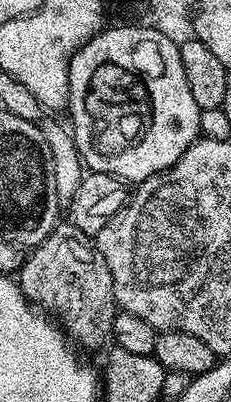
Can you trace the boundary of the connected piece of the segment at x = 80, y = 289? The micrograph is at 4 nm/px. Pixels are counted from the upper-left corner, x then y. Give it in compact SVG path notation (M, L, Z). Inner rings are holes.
M62 221L38 246L24 255L19 285L27 301L59 319L61 329L78 347L97 350L112 339L119 307L111 268L107 268L107 260L103 260L103 252L99 252L96 241L75 228L72 222Z

